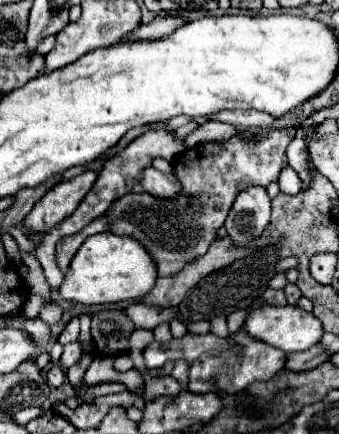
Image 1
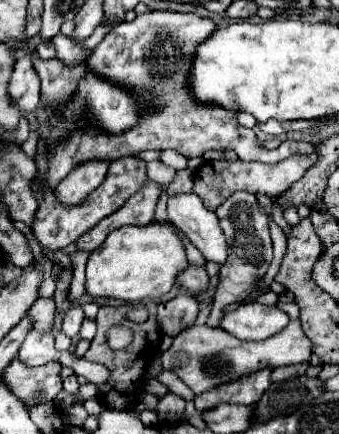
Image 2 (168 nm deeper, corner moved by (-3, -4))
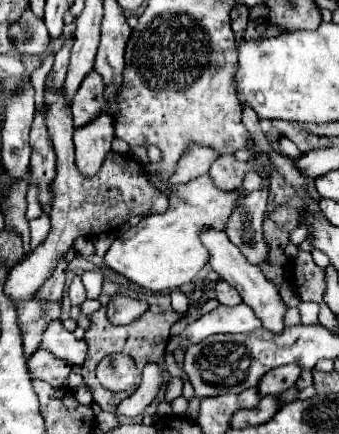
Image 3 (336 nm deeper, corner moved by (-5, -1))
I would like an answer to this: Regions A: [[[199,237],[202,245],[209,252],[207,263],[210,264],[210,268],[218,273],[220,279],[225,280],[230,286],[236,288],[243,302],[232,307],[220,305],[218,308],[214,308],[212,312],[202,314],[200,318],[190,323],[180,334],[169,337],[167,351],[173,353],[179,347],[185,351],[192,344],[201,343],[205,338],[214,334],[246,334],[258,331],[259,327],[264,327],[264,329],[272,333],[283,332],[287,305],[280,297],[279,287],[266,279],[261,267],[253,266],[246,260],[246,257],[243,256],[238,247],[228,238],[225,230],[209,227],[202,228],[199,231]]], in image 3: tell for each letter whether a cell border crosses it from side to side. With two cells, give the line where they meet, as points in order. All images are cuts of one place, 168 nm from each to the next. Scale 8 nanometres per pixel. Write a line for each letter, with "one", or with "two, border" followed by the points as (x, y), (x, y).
A: two, border (243, 302), (249, 305), (262, 326)

